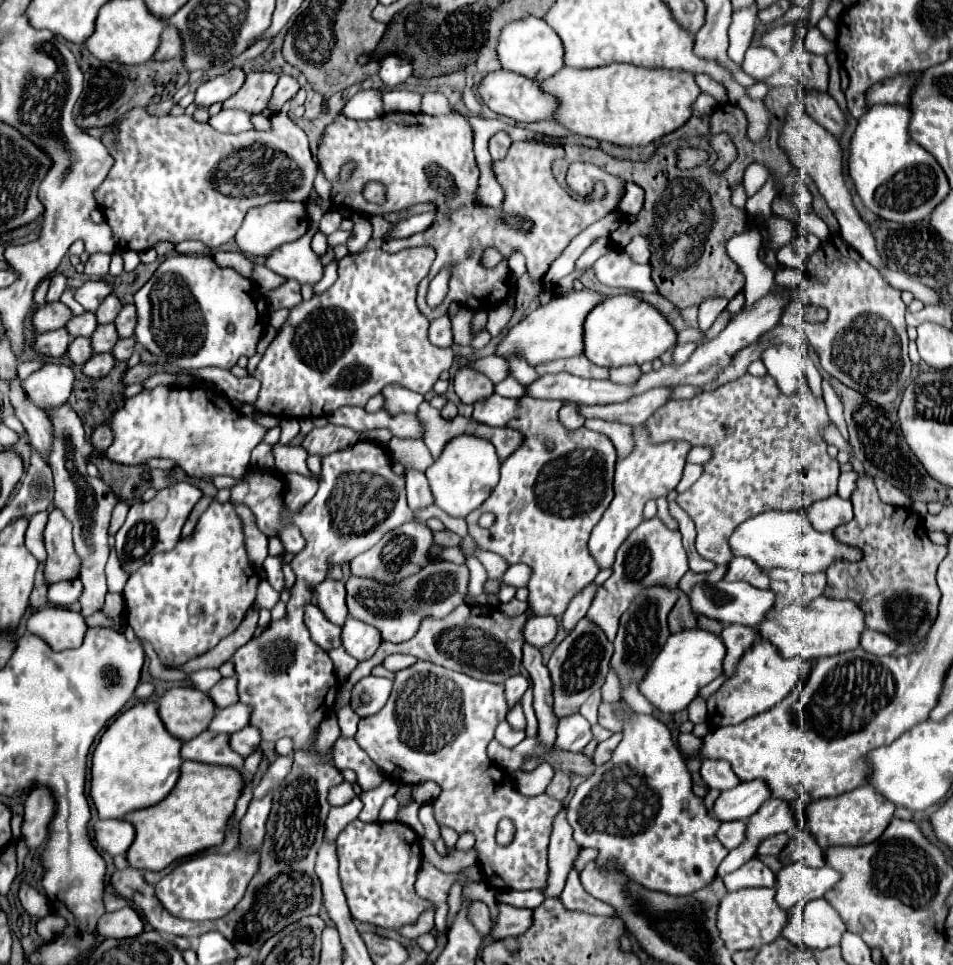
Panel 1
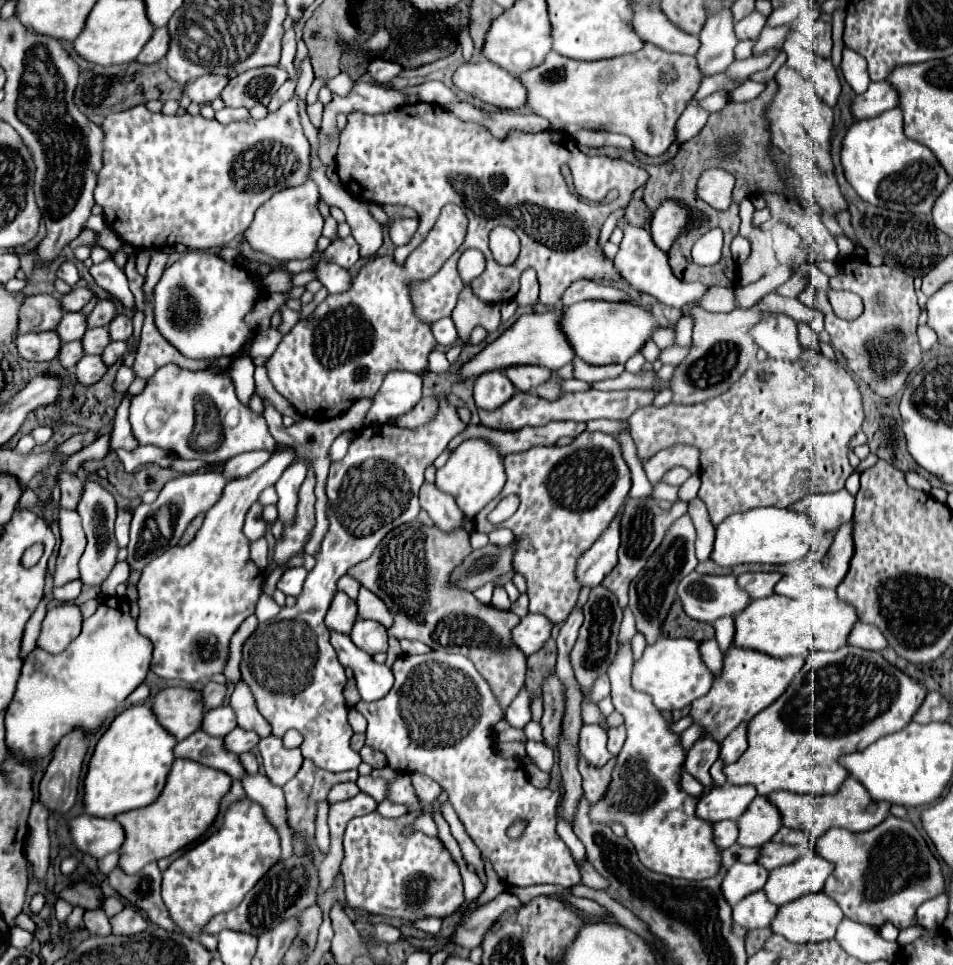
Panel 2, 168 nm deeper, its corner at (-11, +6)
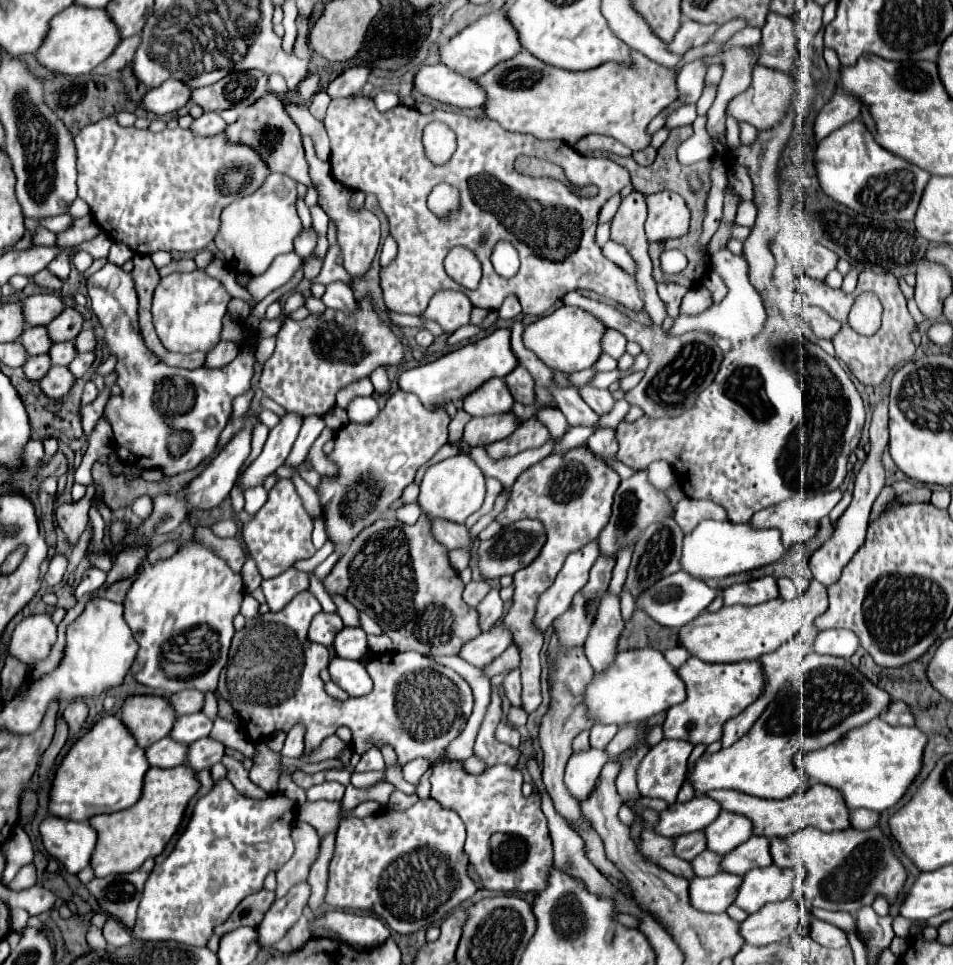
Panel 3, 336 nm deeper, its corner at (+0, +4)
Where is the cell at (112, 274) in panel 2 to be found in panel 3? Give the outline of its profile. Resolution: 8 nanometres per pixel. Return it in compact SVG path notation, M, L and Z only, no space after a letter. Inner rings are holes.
M107 263L103 269L93 273L85 279L87 293L91 299L91 307L95 315L101 321L101 327L105 329L105 341L111 347L111 353L117 355L119 363L115 367L117 371L117 385L121 387L119 397L111 397L111 403L105 405L105 417L109 419L113 427L115 447L119 449L117 455L127 465L139 465L143 469L159 467L167 475L177 475L181 471L197 467L201 461L211 457L219 445L219 435L227 425L227 419L231 415L231 405L237 395L243 395L251 389L253 379L253 363L255 363L255 347L257 339L251 339L247 345L243 345L241 353L225 367L211 369L211 367L199 367L199 369L177 369L169 367L163 361L159 361L143 343L143 337L139 333L137 325L137 295L133 289L133 279L129 273L125 273L121 267ZM215 417L217 425L211 427L209 419Z

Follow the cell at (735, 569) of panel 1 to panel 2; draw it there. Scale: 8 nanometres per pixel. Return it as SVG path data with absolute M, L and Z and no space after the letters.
M744 573L736 579L736 583L752 599L762 599L774 593L774 585L780 581L780 577L780 573Z

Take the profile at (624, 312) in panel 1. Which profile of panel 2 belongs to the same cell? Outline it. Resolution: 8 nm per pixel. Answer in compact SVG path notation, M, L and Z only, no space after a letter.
M580 301L564 307L560 317L560 331L568 339L576 357L588 365L626 363L628 357L638 353L652 331L658 327L656 319L636 303L610 303L610 301Z

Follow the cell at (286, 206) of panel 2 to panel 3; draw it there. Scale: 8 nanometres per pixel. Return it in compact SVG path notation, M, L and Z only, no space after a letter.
M271 173L253 195L247 195L223 209L215 245L225 255L233 271L257 277L269 269L277 255L293 251L293 243L301 231L303 225L297 215L297 181L281 173Z

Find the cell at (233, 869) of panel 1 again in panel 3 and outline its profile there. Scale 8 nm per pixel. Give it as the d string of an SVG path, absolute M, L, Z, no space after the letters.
M227 779L217 781L213 791L201 797L195 805L191 821L179 837L173 853L153 867L143 899L137 911L137 923L133 933L143 941L177 941L185 945L205 947L213 933L213 927L223 923L233 909L249 895L263 887L269 871L281 869L293 855L291 827L295 821L295 805L281 793L269 795L265 801L253 801L241 795Z

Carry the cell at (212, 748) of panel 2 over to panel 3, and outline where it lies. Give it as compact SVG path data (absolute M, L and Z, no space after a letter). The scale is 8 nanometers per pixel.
M165 737L157 743L153 743L145 751L145 755L147 755L149 765L153 765L153 767L177 767L177 765L185 763L185 751L189 751L187 745Z

